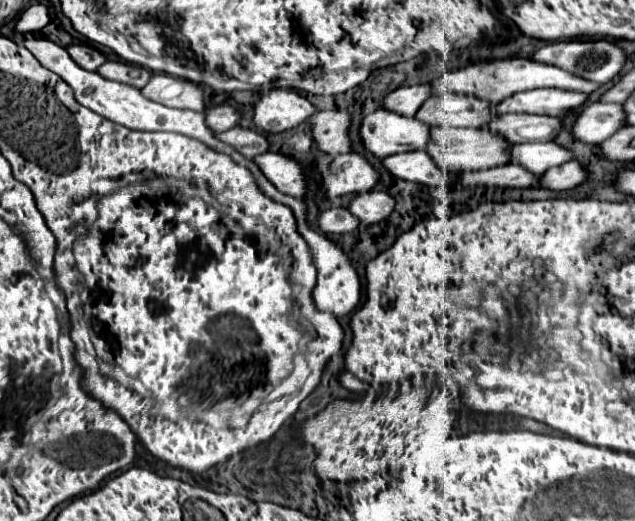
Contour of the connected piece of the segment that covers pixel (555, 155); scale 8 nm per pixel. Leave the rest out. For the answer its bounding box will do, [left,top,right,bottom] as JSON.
[511,142,573,174]

